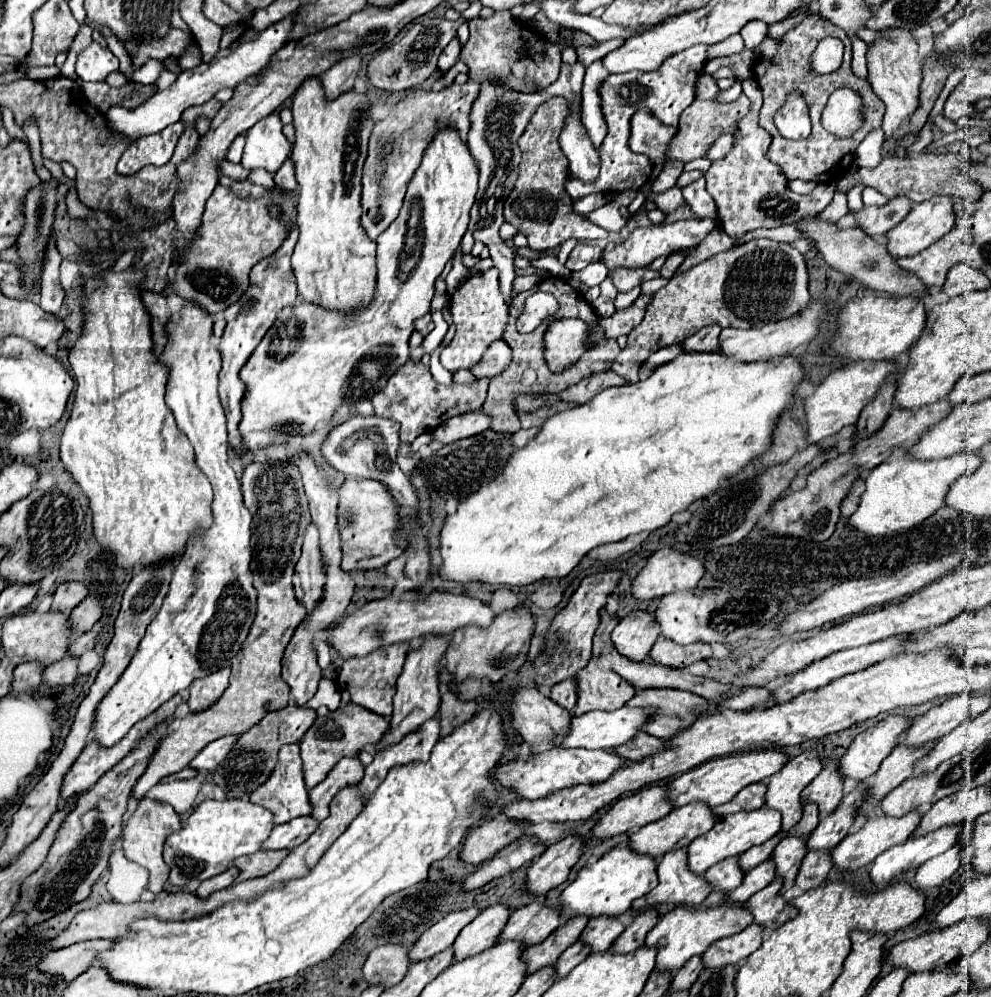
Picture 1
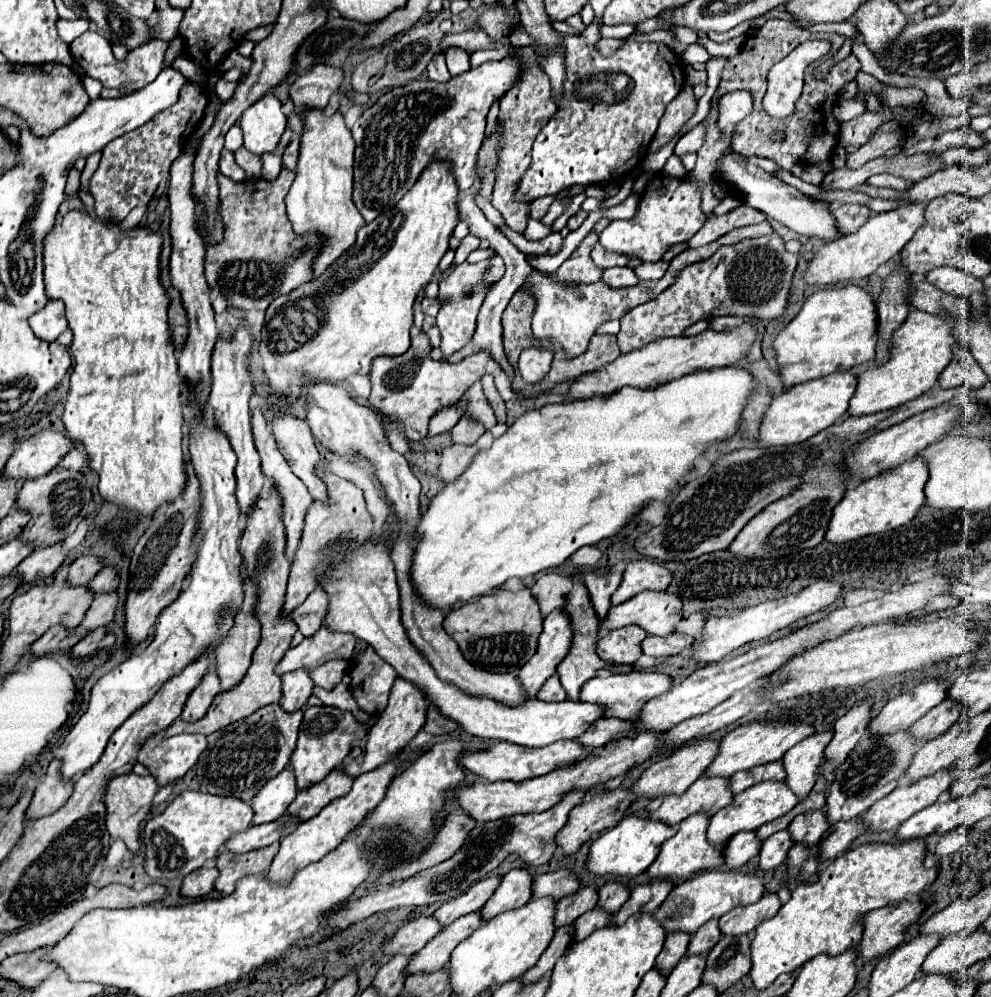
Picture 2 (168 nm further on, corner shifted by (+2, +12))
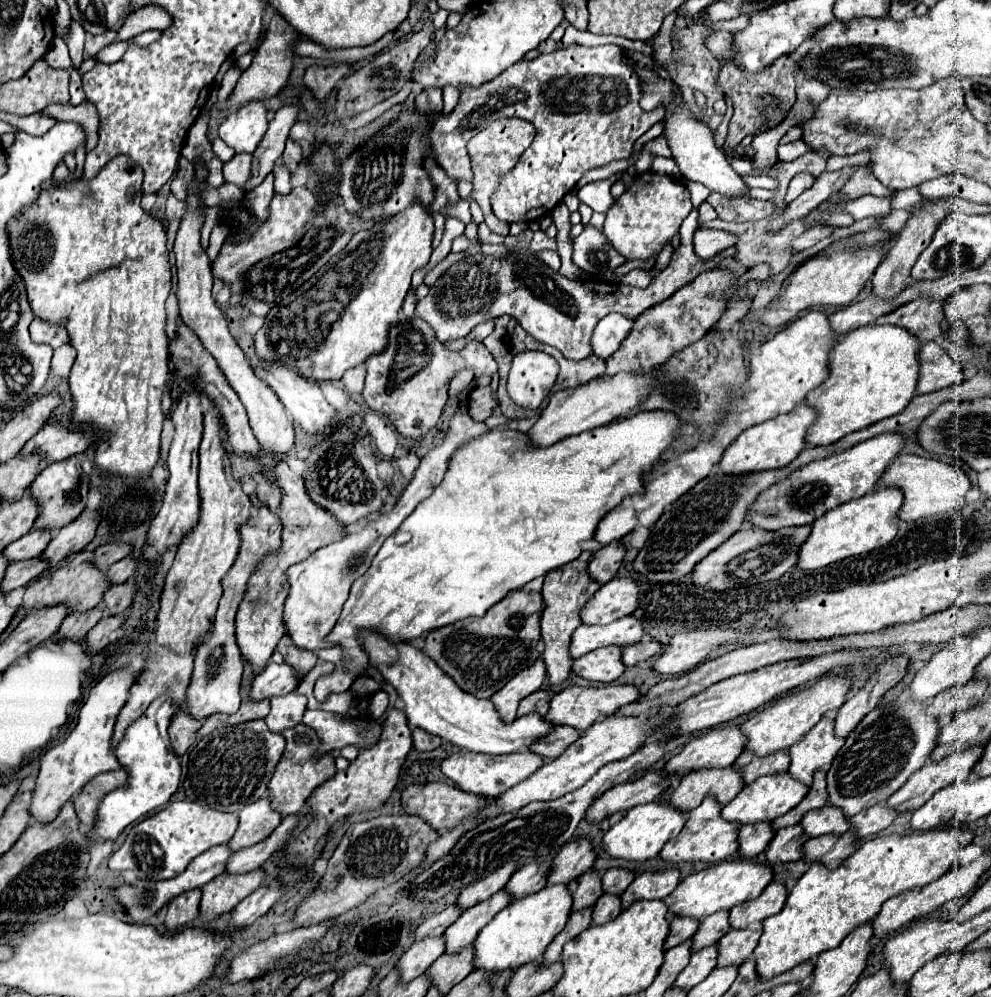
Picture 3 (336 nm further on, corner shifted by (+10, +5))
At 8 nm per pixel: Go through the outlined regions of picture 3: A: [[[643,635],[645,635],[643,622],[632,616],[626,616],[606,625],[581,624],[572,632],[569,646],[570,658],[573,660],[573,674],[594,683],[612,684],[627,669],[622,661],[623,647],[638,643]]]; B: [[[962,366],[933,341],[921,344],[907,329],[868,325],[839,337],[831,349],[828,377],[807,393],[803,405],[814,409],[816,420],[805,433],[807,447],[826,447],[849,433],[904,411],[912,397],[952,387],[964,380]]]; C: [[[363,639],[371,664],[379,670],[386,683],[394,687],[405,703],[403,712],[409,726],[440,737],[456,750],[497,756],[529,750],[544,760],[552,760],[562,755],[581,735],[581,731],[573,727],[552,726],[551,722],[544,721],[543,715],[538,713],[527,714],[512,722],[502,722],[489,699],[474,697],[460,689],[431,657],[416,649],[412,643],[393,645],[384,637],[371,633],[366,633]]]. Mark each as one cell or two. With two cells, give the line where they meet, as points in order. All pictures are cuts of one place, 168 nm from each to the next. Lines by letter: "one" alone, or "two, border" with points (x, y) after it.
A: two, border (622, 647), (615, 645), (602, 646), (590, 650), (573, 660)
B: two, border (921, 344), (917, 353), (918, 373), (915, 393)
C: two, border (554, 727), (541, 739), (529, 749)

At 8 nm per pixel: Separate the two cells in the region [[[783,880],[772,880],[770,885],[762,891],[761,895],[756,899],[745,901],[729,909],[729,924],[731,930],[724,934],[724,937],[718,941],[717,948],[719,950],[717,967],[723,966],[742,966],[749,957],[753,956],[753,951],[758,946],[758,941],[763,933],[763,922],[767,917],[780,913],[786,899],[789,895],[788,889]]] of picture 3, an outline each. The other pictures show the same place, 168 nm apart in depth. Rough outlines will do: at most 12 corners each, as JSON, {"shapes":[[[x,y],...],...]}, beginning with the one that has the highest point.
{"shapes":[[[772,880],[756,899],[729,909],[729,924],[747,929],[780,913],[789,895]],[[763,923],[731,928],[718,941],[717,967],[742,966],[758,946]]]}

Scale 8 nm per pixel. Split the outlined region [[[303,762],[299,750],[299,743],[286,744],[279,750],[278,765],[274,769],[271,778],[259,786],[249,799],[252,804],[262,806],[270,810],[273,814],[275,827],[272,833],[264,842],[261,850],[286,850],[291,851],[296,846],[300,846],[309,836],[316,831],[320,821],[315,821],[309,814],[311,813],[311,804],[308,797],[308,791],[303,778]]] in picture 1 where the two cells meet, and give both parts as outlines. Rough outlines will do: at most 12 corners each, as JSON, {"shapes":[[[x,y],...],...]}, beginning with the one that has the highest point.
{"shapes":[[[299,743],[279,750],[271,778],[249,799],[274,825],[309,816]],[[310,815],[275,825],[261,850],[291,851],[319,825]]]}

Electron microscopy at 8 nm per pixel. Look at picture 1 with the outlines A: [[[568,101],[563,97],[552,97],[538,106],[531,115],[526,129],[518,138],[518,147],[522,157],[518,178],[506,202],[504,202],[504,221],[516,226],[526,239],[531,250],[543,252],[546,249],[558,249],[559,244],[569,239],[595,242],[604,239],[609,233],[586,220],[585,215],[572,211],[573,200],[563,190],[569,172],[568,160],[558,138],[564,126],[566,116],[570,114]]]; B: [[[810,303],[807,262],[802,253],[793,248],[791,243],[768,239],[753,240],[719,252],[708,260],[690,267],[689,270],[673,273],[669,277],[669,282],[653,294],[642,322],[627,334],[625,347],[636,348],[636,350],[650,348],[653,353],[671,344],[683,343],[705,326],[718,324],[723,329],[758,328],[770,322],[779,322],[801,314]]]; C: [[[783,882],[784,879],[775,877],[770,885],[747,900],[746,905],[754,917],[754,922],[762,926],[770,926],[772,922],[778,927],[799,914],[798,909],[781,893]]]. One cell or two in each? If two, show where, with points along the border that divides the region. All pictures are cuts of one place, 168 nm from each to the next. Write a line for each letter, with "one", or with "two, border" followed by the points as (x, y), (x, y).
A: one
B: one
C: one

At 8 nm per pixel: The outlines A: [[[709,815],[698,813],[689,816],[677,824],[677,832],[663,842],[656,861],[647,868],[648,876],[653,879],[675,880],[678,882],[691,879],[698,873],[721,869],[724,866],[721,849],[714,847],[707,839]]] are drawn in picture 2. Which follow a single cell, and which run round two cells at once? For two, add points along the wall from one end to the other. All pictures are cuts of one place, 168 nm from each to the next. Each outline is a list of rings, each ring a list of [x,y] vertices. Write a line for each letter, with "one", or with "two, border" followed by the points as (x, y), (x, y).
A: one

